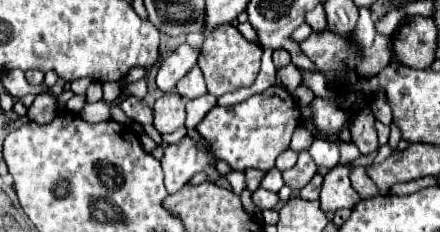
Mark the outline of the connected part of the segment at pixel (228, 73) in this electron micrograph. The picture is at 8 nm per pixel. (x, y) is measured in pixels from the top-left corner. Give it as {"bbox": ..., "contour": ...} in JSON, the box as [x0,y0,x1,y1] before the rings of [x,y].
{"bbox":[197,24,261,98],"contour":[[[221,24],[205,38],[197,64],[201,66],[201,72],[205,76],[207,92],[219,98],[227,92],[233,92],[243,86],[251,86],[255,82],[261,64],[261,48],[245,40],[233,24]]]}

